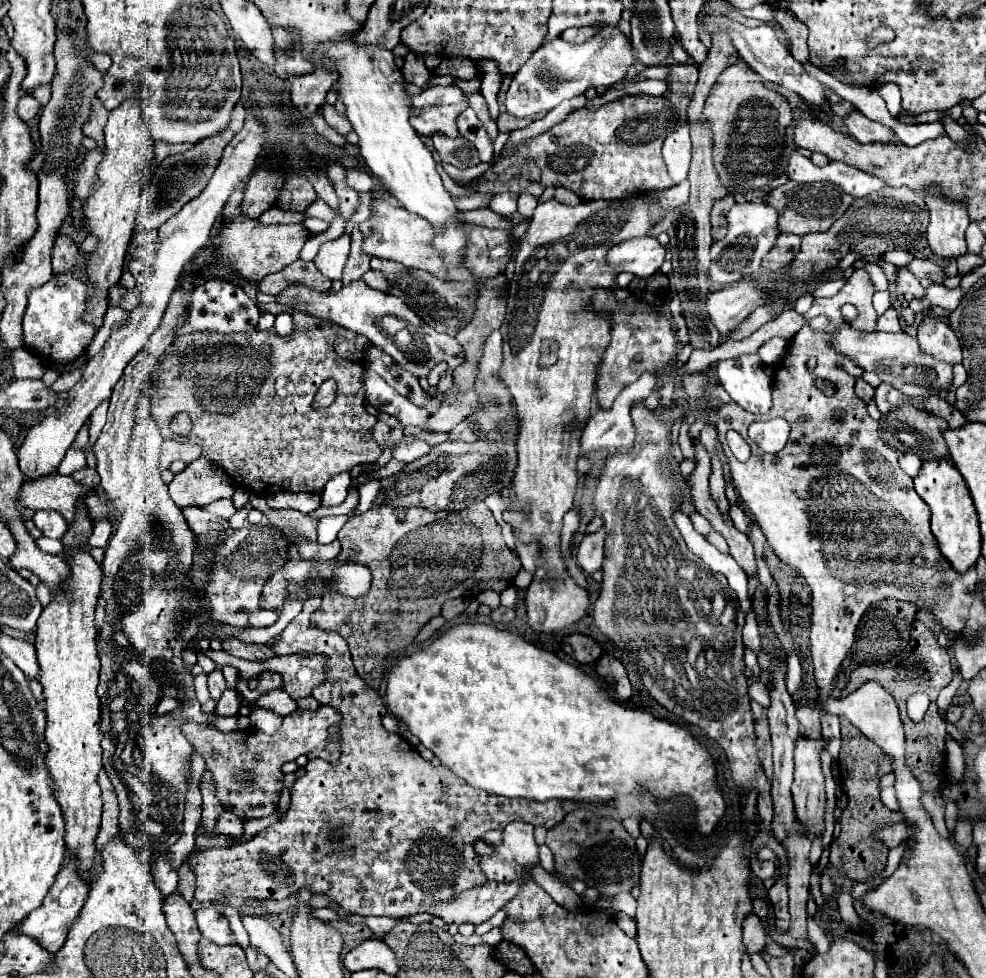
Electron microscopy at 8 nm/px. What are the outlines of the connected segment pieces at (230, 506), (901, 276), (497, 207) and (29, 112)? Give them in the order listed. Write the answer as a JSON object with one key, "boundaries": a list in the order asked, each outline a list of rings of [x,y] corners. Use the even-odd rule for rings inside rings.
{"boundaries":[[[[227,498],[216,500],[204,506],[204,508],[211,514],[216,514],[225,520],[229,520],[229,518],[236,512],[232,499]]],[[[900,266],[896,270],[896,288],[894,288],[894,294],[900,296],[902,290],[904,292],[912,292],[916,298],[922,298],[926,294],[926,290],[920,286],[918,278],[914,278],[912,272],[906,266]]],[[[503,192],[494,196],[489,208],[497,214],[509,216],[517,211],[518,195],[512,192]]],[[[30,94],[28,96],[22,96],[20,102],[18,102],[18,106],[16,106],[16,112],[18,112],[18,116],[24,122],[28,122],[28,120],[32,120],[40,112],[40,104]]]]}

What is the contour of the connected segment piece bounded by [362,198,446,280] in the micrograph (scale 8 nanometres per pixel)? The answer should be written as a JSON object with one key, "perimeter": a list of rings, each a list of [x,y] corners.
{"perimeter":[[[382,198],[374,200],[370,210],[372,210],[370,224],[374,226],[374,230],[362,242],[362,250],[368,256],[372,256],[372,258],[376,256],[376,258],[382,258],[382,260],[394,260],[394,262],[404,264],[406,268],[420,268],[420,270],[426,270],[440,280],[446,278],[440,254],[430,248],[430,240],[434,236],[432,226],[428,222],[424,222],[424,218],[420,218],[416,214],[408,214],[404,208],[396,208]]]}

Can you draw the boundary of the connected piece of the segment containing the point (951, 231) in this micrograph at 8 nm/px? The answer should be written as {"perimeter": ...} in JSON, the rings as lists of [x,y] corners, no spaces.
{"perimeter":[[[928,186],[922,196],[930,214],[930,224],[926,230],[930,250],[942,258],[966,254],[964,232],[970,224],[966,202],[946,198],[940,186]]]}

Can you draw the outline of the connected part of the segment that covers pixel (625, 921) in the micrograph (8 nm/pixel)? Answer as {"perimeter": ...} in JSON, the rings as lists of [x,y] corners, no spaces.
{"perimeter":[[[616,914],[616,924],[630,936],[636,938],[636,922],[632,918],[628,918],[626,914]]]}

